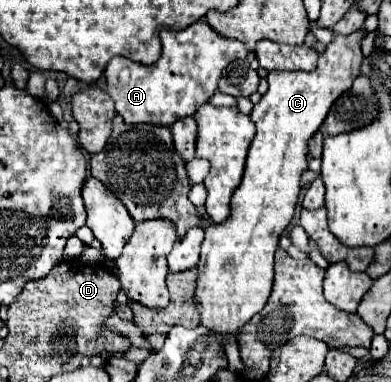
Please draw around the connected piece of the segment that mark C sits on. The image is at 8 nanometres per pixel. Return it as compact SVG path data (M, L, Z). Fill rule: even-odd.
M357 31L351 35L335 35L333 43L327 45L327 51L321 53L319 65L315 71L275 71L269 73L269 91L261 97L261 101L253 107L249 119L255 123L257 133L249 147L245 175L239 187L231 197L231 213L227 221L213 223L205 229L205 241L201 245L201 259L197 263L197 289L195 289L195 305L199 309L199 325L219 333L221 337L239 335L241 327L251 321L255 313L263 309L271 295L273 285L273 255L279 247L279 237L287 229L293 219L293 211L301 191L301 175L307 169L307 141L317 133L319 125L325 121L335 99L351 89L353 79L359 75L363 53L361 39L365 31Z

